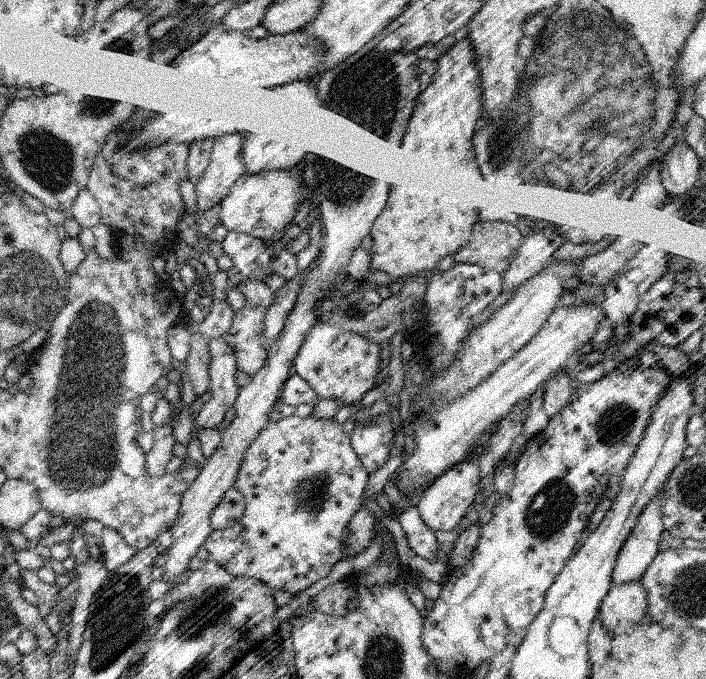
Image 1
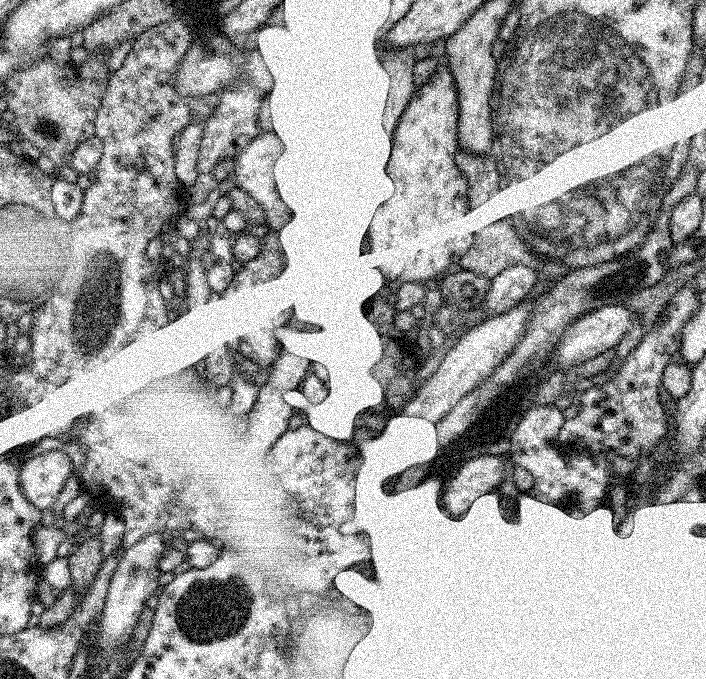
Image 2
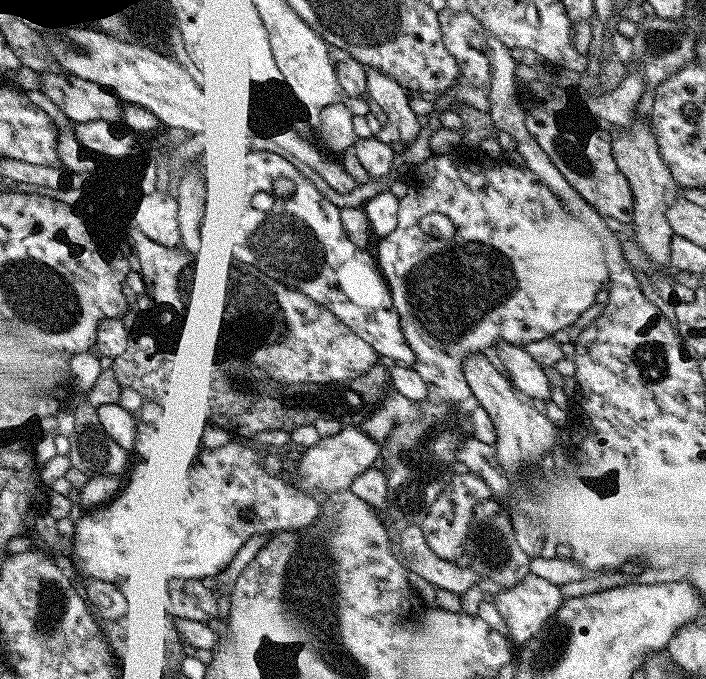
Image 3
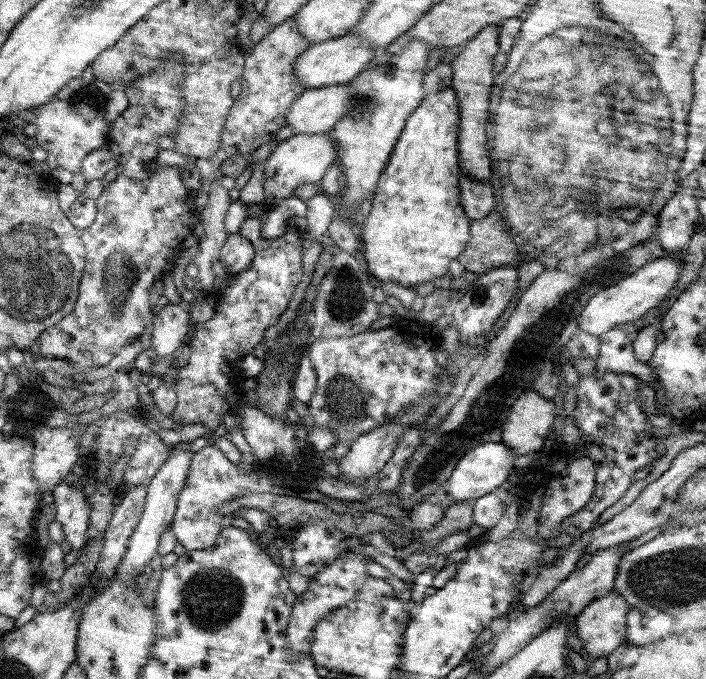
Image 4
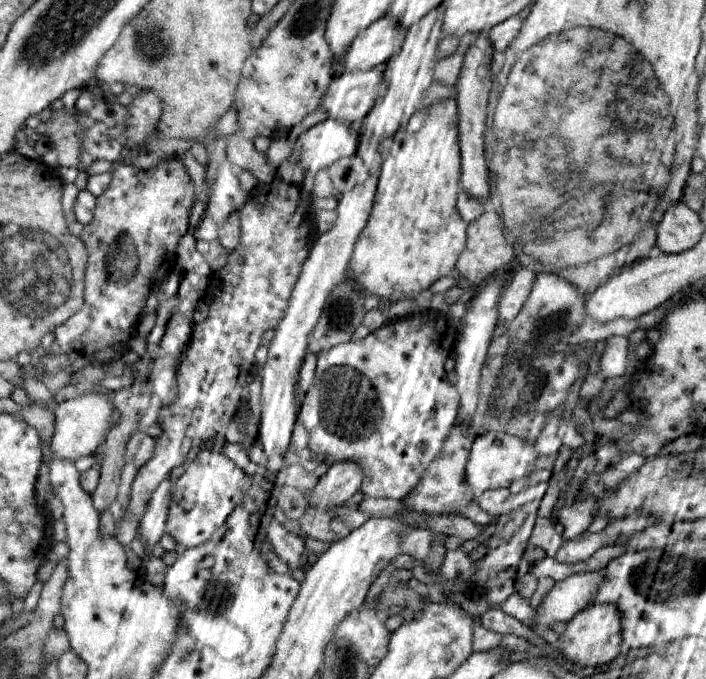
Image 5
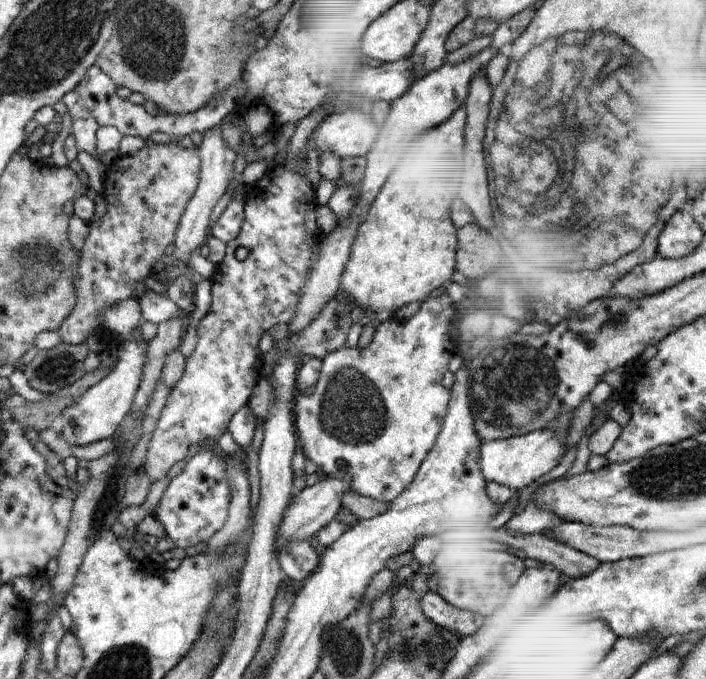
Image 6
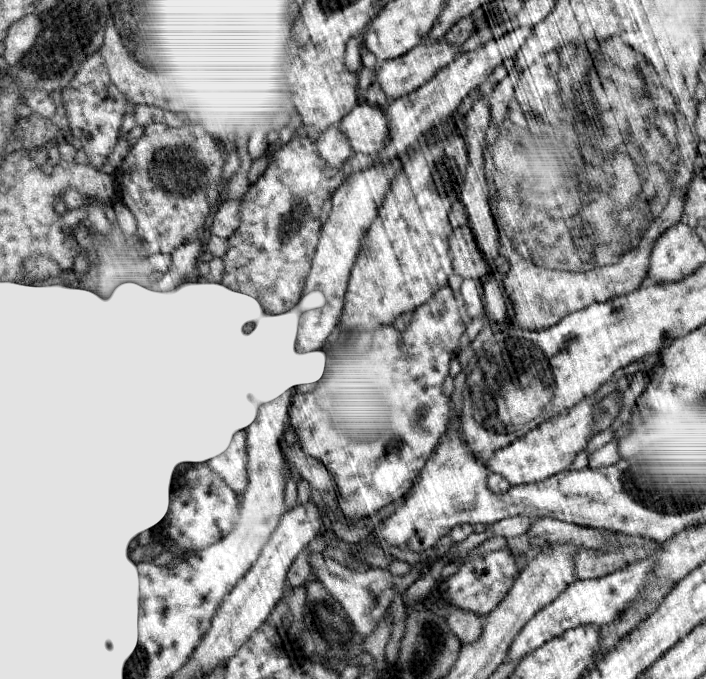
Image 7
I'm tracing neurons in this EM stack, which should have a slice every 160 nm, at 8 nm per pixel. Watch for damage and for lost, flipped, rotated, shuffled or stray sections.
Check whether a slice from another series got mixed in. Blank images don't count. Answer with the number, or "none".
3

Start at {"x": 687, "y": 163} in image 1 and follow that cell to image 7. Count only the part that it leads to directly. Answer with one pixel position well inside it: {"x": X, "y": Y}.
{"x": 678, "y": 254}

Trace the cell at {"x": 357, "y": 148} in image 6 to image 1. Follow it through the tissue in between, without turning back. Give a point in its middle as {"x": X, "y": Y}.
{"x": 265, "y": 204}

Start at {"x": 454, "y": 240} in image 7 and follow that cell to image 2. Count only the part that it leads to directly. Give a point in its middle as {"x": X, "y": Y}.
{"x": 498, "y": 247}

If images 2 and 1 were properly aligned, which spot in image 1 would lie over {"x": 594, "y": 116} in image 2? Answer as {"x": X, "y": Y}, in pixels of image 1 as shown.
{"x": 609, "y": 106}

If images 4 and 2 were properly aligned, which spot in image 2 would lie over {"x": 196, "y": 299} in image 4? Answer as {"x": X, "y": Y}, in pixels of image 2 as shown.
{"x": 188, "y": 283}

